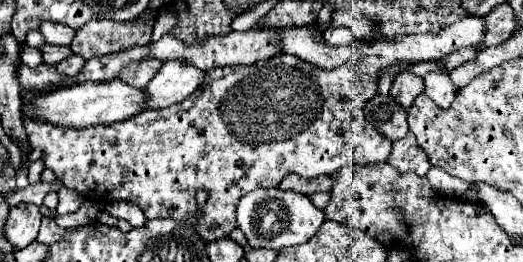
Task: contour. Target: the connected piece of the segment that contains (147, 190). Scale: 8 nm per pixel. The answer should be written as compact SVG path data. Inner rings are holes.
M467 16L467 18L461 18L457 20L455 24L449 24L445 26L443 30L435 32L435 34L415 34L415 36L403 36L403 38L397 38L397 40L379 40L375 46L361 46L361 54L363 58L359 62L352 64L350 61L345 62L343 68L339 70L319 70L317 66L309 64L309 62L303 62L301 58L295 58L291 54L281 54L279 58L271 60L271 62L257 62L255 66L225 66L225 68L215 68L215 70L209 70L201 82L201 86L191 94L187 96L187 100L179 102L179 104L173 104L173 106L167 106L163 110L145 110L145 112L139 112L135 114L133 118L129 120L123 120L123 122L113 122L111 126L93 126L91 130L67 130L67 128L57 128L57 126L51 126L47 122L23 122L25 126L25 132L27 132L27 140L29 140L29 146L35 150L35 148L41 148L43 150L43 164L45 168L53 170L67 188L73 188L77 190L81 196L89 198L89 200L97 200L97 202L133 202L137 204L147 218L175 218L175 220L185 220L189 214L193 214L197 210L197 190L207 190L207 202L203 206L203 222L199 222L199 226L195 230L199 230L199 234L203 234L203 238L207 242L211 240L217 240L217 238L225 238L229 236L229 232L237 226L237 220L235 220L235 208L237 208L237 202L249 194L251 190L257 190L257 188L273 188L277 186L287 174L295 172L299 176L305 176L305 178L317 178L321 174L337 174L341 168L347 166L347 154L355 154L355 160L357 156L363 158L365 164L381 164L381 162L387 162L387 158L391 156L391 140L383 138L367 120L363 113L365 102L370 100L377 94L377 80L379 80L379 68L385 68L389 64L395 64L399 60L409 60L409 62L423 62L423 60L441 60L443 56L459 50L459 48L465 48L465 46L477 46L483 42L487 34L487 22L483 16Z

